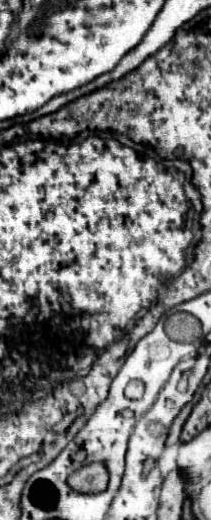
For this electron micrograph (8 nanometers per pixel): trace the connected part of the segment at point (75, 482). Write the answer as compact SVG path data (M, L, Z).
M87 463L81 469L73 471L67 479L69 487L79 491L79 493L97 493L97 491L105 491L107 489L107 481L109 481L109 473L107 467L103 463Z

